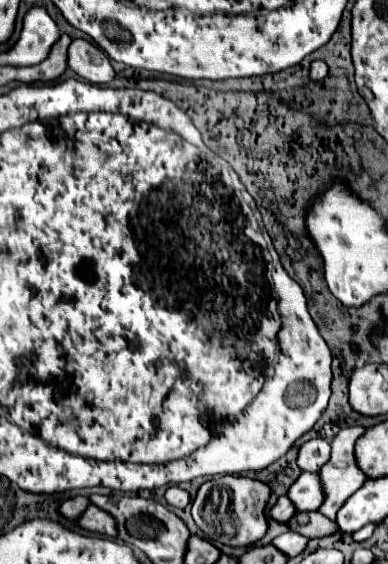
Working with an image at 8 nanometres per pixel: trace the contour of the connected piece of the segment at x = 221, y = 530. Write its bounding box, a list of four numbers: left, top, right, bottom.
[192,476,270,546]

